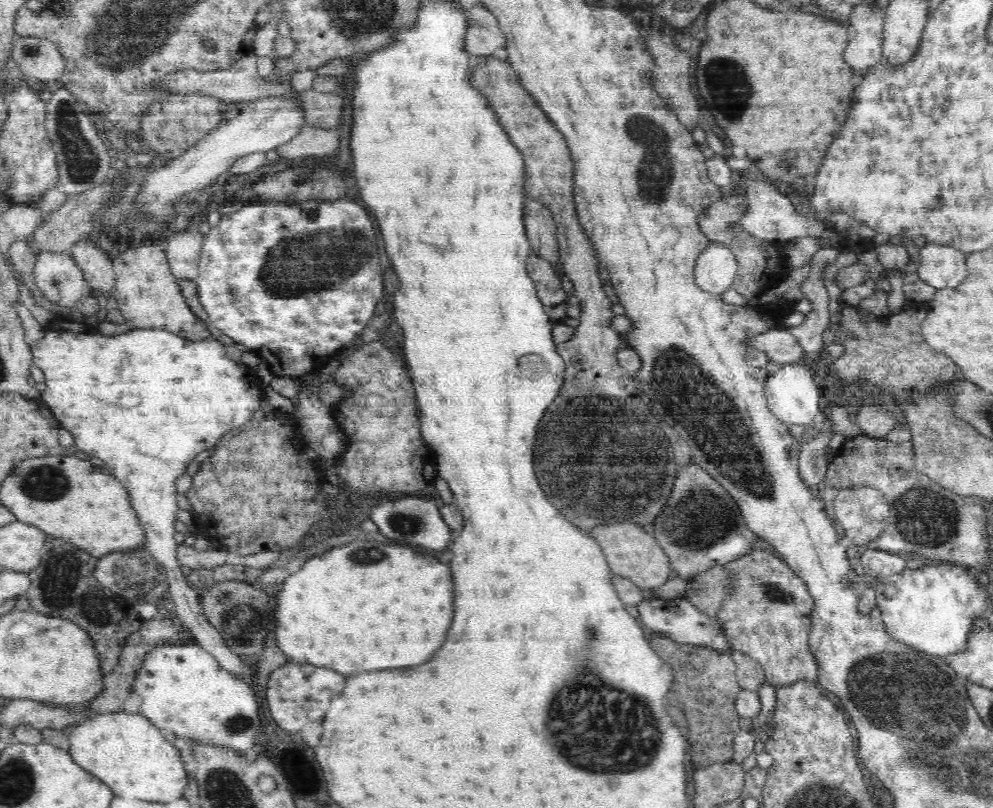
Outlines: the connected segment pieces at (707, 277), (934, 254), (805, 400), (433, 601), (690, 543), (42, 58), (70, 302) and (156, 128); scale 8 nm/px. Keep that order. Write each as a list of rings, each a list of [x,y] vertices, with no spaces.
[[[710,241],[697,258],[694,275],[702,290],[721,295],[735,286],[737,258],[726,245]]]
[[[927,243],[920,250],[919,279],[942,289],[958,286],[966,278],[967,254],[945,244]]]
[[[786,363],[782,365],[765,382],[765,395],[770,412],[782,422],[790,425],[801,424],[809,426],[820,408],[818,386],[810,373],[809,365],[805,363]]]
[[[356,539],[332,547],[328,552],[306,560],[297,572],[283,580],[274,611],[276,646],[290,663],[314,664],[345,676],[352,676],[354,672],[424,664],[444,644],[450,628],[454,614],[452,580],[450,564],[420,553],[419,547]]]
[[[695,463],[676,470],[668,504],[652,522],[654,538],[669,558],[678,578],[690,579],[714,565],[725,565],[752,550],[757,535],[748,529],[741,510],[730,494]]]
[[[16,37],[12,46],[12,59],[22,69],[24,79],[33,82],[38,87],[44,87],[47,80],[56,80],[64,72],[64,57],[58,52],[58,48],[48,40],[40,40],[35,37]]]
[[[70,249],[64,251],[62,253],[41,252],[33,270],[33,281],[46,300],[50,300],[58,306],[75,307],[82,297],[89,295],[89,287],[83,270],[76,265]]]
[[[202,93],[173,94],[148,108],[141,118],[139,135],[148,140],[149,147],[159,156],[168,160],[178,158],[224,122],[225,105],[219,98]]]

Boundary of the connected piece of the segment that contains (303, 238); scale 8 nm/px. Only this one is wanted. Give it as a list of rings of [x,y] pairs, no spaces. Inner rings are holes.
[[[252,198],[247,204],[234,213],[222,216],[217,226],[212,227],[205,235],[199,260],[199,273],[196,278],[200,304],[209,316],[209,324],[232,338],[235,345],[255,352],[261,360],[266,360],[274,376],[296,379],[302,374],[311,372],[311,364],[316,360],[326,361],[338,357],[338,349],[345,343],[352,342],[366,328],[370,318],[374,316],[376,303],[382,298],[382,270],[380,270],[380,254],[378,254],[378,238],[374,224],[366,213],[364,205],[352,200],[324,200],[311,205],[284,204],[282,202],[254,202]]]

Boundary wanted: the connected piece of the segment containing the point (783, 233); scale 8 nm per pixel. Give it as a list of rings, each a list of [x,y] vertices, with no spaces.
[[[748,180],[745,186],[744,197],[748,201],[748,208],[744,212],[744,216],[738,220],[738,223],[755,237],[766,241],[787,242],[794,238],[800,237],[816,237],[827,238],[832,240],[832,236],[839,236],[826,223],[816,220],[814,217],[802,216],[792,202],[778,191],[775,184],[762,184],[755,180]]]

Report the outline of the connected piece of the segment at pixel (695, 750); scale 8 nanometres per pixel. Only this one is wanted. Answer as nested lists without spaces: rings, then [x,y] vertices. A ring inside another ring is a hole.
[[[647,630],[649,645],[673,669],[674,684],[669,686],[668,700],[685,712],[691,732],[686,735],[691,746],[694,770],[732,760],[738,730],[734,703],[741,690],[735,677],[736,665],[730,653],[700,644],[682,644],[665,634]]]

